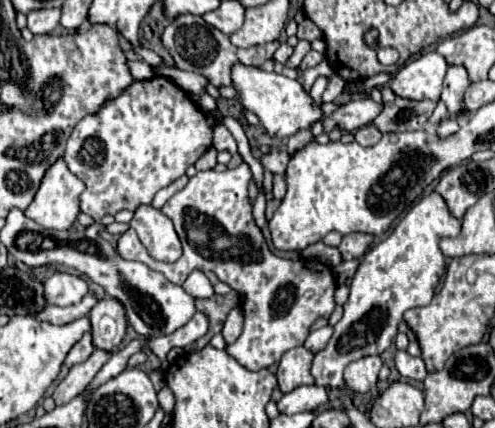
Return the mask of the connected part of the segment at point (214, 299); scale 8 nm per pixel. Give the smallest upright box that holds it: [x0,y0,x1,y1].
[195,292,237,340]

